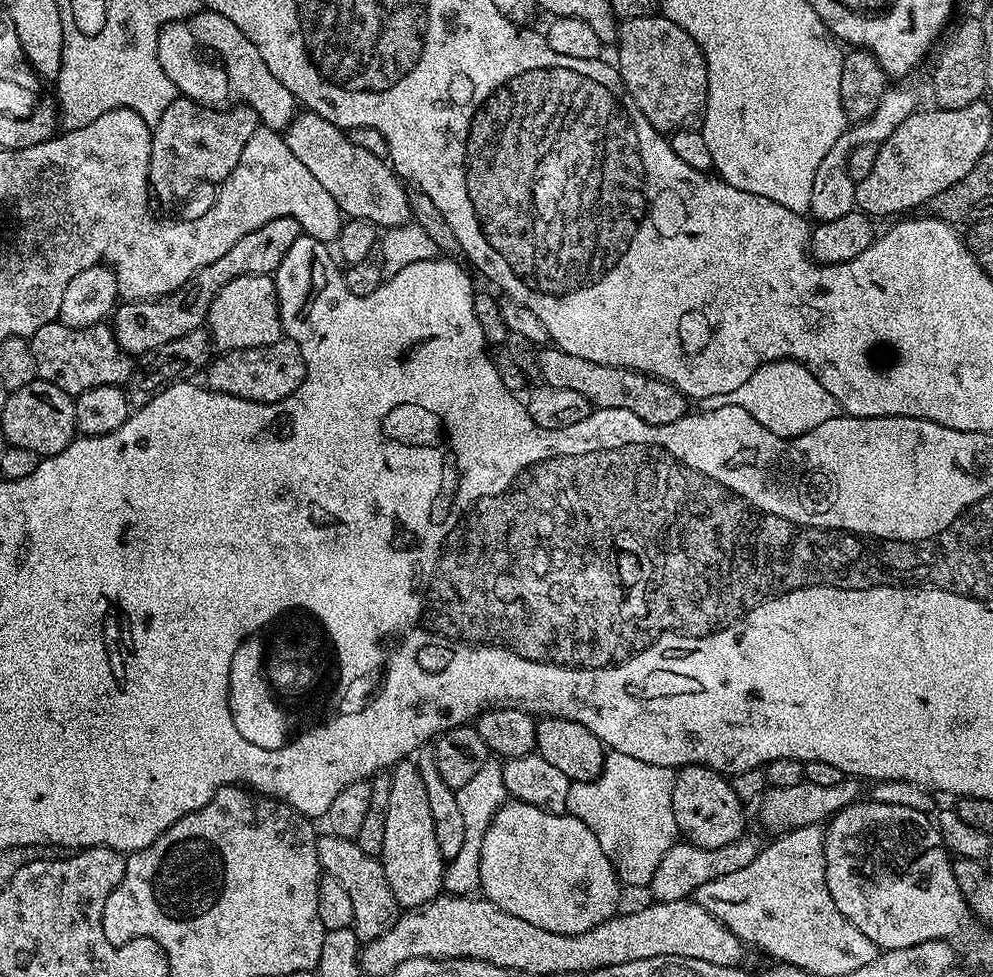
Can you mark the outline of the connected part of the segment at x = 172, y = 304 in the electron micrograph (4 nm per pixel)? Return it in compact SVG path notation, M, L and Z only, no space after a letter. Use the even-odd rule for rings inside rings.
M283 216L274 218L274 222L266 222L266 226L258 226L258 230L250 230L250 234L242 234L239 242L234 242L231 250L226 250L218 262L210 262L202 270L194 274L178 290L169 296L157 300L129 300L121 303L110 317L110 327L118 346L133 358L145 356L150 350L158 350L158 346L166 346L166 342L174 342L174 338L182 338L194 330L204 328L208 319L210 302L226 286L226 282L234 282L234 278L243 276L266 276L275 273L276 268L286 258L286 250L298 242L302 235L298 222L294 218Z

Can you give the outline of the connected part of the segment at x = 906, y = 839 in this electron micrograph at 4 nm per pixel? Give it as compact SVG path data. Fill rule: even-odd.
M871 798L857 799L855 804L846 806L827 821L824 833L824 865L826 866L826 886L830 890L830 898L834 898L834 906L838 906L841 914L850 922L854 922L854 926L858 926L858 930L862 930L862 934L866 934L866 938L870 938L870 942L874 942L877 949L908 947L931 940L952 942L955 941L955 936L962 935L971 924L974 924L974 917L968 909L968 903L962 898L962 890L958 890L950 853L944 846L940 829L927 812L919 812L910 809L909 806L886 805L885 802L878 802Z

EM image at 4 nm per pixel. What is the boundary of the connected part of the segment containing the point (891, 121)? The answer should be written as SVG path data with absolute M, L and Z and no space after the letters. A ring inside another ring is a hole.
M892 86L884 92L877 110L870 118L857 121L846 128L839 136L838 141L830 148L818 171L814 176L814 186L810 190L810 206L808 212L813 221L819 222L830 218L842 218L842 214L853 211L856 208L856 183L850 178L848 170L849 154L860 145L879 145L884 142L910 116L917 111L915 92L904 86Z

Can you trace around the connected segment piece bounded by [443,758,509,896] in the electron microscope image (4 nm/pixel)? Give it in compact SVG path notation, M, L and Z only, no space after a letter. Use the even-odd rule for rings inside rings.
M489 758L482 766L482 770L478 770L478 774L474 774L474 778L466 782L466 786L456 789L456 797L464 825L466 825L466 838L462 842L462 851L458 853L454 866L444 869L443 891L454 896L466 896L475 893L480 886L482 838L486 838L486 830L488 823L492 821L492 813L509 799L504 785L504 770L501 761Z

